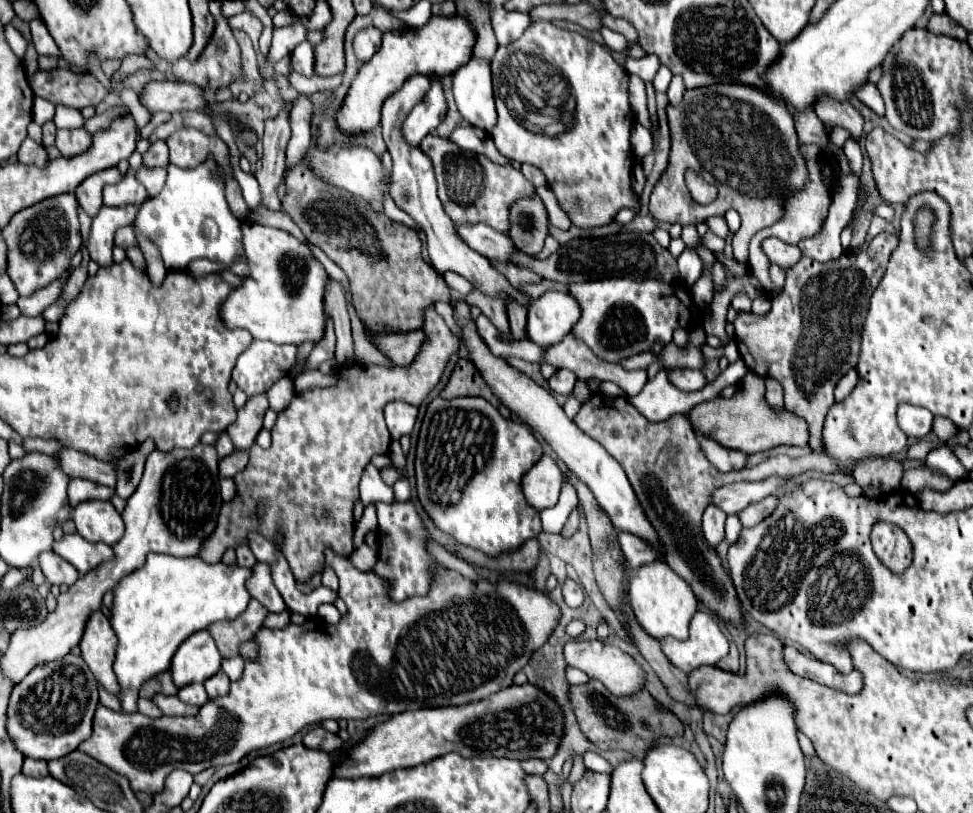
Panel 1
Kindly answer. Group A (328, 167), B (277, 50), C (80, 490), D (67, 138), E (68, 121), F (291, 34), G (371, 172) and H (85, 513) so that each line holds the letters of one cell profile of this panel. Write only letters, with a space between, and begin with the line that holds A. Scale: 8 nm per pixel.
A G
B F
C
D
E
H

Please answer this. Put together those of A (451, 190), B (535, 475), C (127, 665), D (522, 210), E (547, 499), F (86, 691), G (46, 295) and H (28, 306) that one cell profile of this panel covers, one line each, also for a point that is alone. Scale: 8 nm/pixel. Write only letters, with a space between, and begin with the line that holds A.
A
B E
C
D
F
G H

